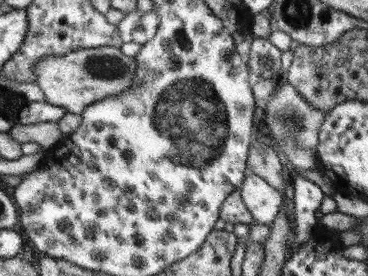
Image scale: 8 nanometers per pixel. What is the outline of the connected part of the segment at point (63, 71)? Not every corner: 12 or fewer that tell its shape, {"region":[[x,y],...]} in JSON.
{"region":[[74,50],[35,64],[47,102],[79,115],[131,88],[136,59]]}

